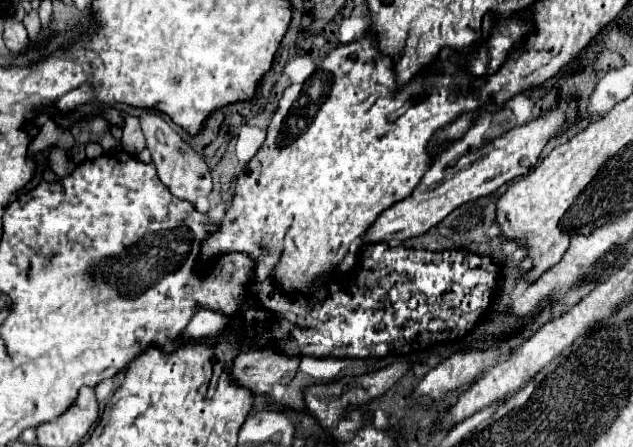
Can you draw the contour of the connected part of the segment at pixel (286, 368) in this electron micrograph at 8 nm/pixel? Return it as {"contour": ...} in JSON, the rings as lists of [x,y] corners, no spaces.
{"contour":[[[242,351],[232,363],[232,381],[252,393],[270,393],[276,383],[288,385],[296,373],[300,359],[278,353]]]}

